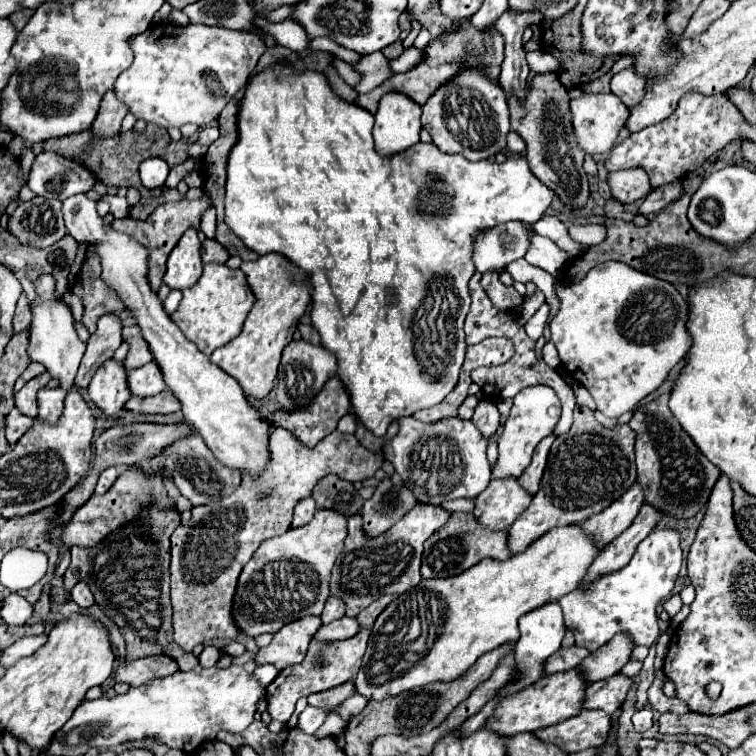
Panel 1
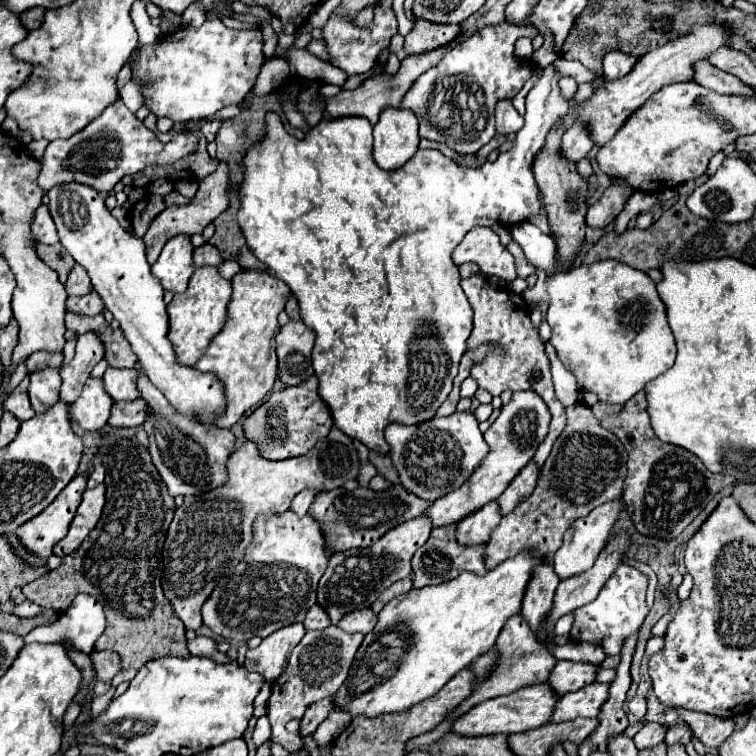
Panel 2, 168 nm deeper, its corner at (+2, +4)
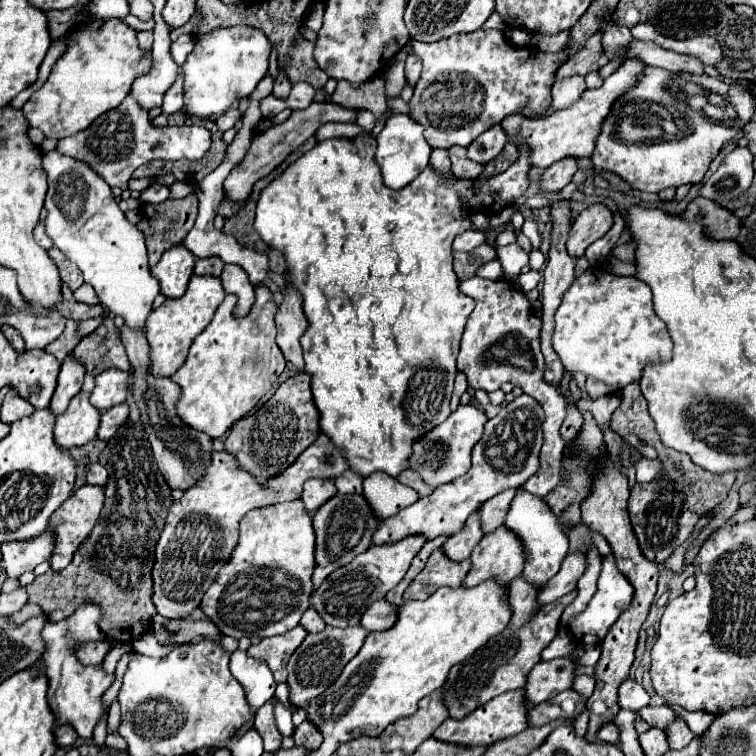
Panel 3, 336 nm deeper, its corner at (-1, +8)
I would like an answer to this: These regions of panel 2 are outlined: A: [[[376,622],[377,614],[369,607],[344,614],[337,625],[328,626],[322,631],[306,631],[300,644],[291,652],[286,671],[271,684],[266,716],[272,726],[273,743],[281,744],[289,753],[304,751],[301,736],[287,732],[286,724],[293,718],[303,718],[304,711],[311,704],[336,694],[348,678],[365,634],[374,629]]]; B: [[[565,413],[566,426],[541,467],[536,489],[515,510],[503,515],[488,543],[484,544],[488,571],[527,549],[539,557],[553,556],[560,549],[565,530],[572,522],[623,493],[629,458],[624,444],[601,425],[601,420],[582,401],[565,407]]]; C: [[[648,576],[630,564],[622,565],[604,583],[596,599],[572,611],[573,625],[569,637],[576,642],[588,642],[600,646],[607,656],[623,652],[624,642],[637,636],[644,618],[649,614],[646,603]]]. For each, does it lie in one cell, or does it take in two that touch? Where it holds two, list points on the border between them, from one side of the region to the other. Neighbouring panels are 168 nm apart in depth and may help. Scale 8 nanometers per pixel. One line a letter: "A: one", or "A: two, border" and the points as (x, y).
A: two, border (337, 624), (348, 633), (361, 632), (364, 635)
B: one
C: one

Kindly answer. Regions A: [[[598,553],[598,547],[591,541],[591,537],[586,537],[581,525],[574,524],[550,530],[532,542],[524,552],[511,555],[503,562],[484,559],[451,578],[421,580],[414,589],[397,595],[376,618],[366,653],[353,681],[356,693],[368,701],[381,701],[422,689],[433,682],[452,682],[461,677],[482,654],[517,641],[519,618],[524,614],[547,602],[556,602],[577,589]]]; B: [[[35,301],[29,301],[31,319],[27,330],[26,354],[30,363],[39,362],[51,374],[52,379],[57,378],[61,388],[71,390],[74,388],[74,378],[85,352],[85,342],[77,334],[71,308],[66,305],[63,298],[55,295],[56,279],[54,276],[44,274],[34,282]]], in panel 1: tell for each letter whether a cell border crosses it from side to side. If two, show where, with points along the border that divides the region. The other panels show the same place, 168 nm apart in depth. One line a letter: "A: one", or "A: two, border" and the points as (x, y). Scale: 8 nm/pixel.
A: one
B: one

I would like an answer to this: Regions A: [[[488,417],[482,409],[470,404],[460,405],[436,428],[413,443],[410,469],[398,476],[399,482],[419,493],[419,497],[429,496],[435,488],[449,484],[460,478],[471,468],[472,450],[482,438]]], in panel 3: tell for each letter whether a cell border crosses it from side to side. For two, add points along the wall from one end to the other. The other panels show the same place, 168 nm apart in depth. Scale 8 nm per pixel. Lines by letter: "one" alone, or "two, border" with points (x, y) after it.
A: two, border (410, 469), (422, 479), (433, 489)

